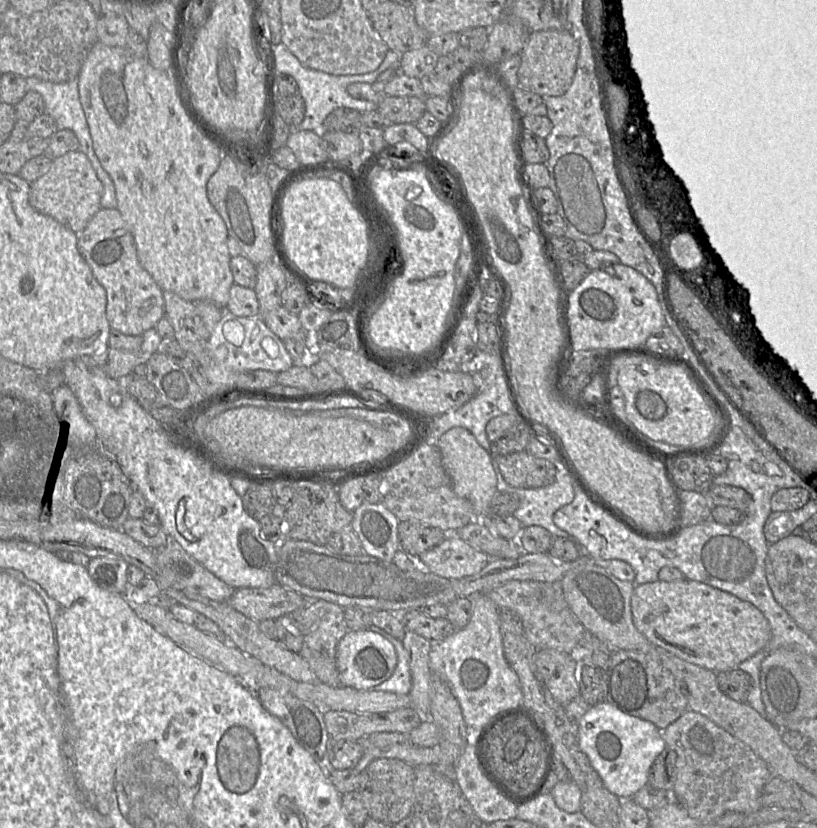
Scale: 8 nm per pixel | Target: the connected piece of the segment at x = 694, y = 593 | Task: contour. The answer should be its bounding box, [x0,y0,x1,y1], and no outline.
[631,579,771,673]

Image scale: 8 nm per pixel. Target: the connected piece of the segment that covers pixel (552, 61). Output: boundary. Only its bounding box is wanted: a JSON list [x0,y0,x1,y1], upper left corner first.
[519,30,578,97]

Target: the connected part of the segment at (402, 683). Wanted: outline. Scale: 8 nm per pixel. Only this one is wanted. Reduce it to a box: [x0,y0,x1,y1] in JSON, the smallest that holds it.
[367,624,412,694]

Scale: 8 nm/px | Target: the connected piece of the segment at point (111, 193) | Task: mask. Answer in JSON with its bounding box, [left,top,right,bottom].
[26,77,117,208]

